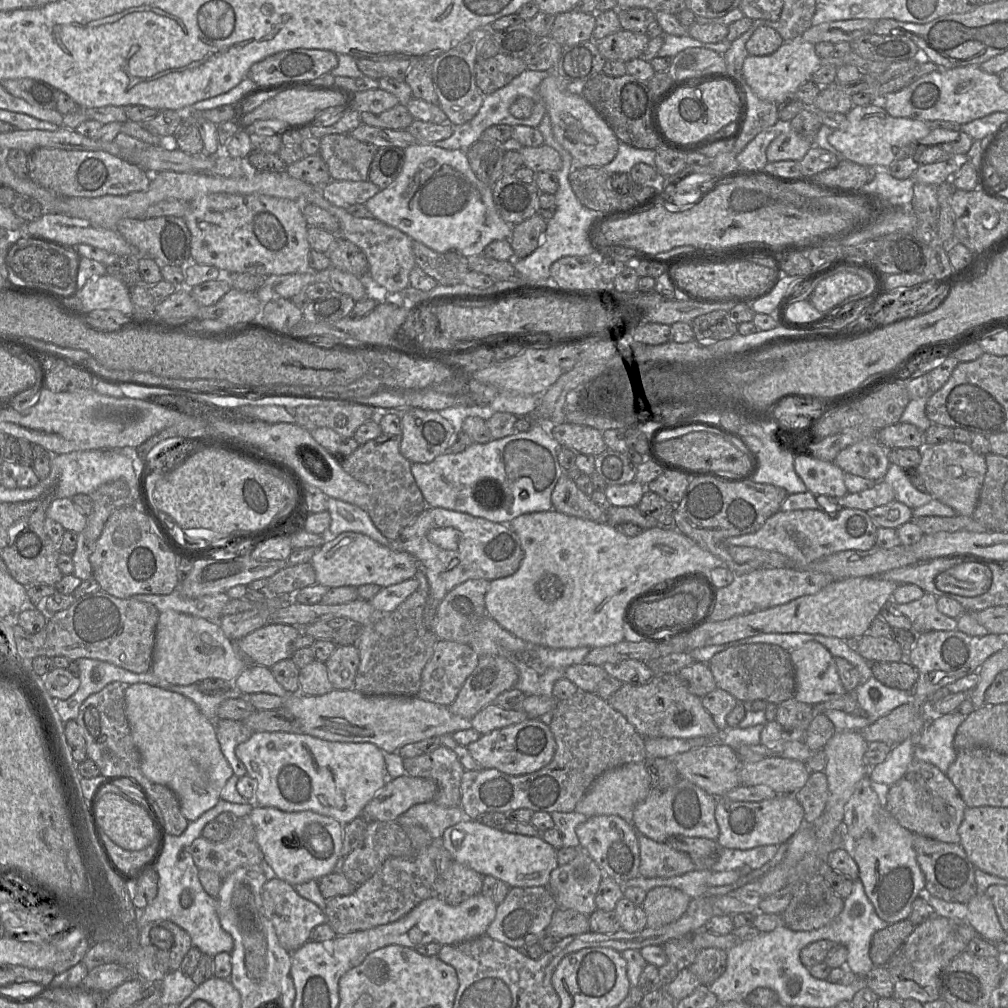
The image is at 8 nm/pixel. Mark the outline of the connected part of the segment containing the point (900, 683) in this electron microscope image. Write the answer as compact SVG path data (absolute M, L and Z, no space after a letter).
M907 660L899 662L870 662L873 677L882 684L895 689L912 692L919 674Z

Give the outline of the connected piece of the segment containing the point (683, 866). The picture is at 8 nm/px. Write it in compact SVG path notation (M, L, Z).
M637 833L640 866L639 876L645 878L669 878L695 870L691 858L670 847L666 842L656 842Z

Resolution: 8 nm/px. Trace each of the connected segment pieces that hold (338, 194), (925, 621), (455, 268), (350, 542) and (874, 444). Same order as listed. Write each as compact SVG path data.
M368 180L329 181L321 189L322 195L327 201L344 209L354 204L365 204L368 199L380 191L376 185Z
M925 592L920 599L905 604L890 600L885 609L892 613L905 615L910 620L912 630L916 634L957 630L957 619L941 613L937 608L937 597L931 593Z
M412 242L416 266L434 278L439 285L449 286L462 283L470 271L470 259L457 253L439 253L420 242Z
M343 532L326 541L310 563L315 571L316 582L327 588L359 587L364 584L377 584L385 588L411 579L419 570L418 561L409 553L392 550L358 532Z
M864 438L841 450L834 460L844 473L880 481L890 465L888 450L875 438Z

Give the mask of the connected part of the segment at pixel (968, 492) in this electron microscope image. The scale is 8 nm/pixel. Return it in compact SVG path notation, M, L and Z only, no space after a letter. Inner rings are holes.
M955 440L940 444L922 444L918 448L921 461L918 472L930 488L930 495L950 506L956 514L973 516L987 471L985 456L973 451L969 444Z

